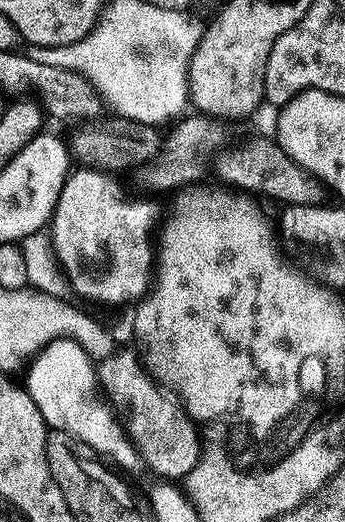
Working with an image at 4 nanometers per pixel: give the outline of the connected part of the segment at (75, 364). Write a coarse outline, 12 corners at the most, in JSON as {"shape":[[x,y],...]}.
{"shape":[[76,342],[33,354],[24,388],[51,430],[123,474],[138,449]]}

